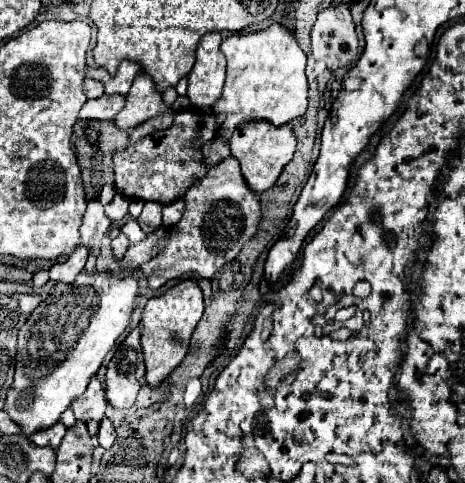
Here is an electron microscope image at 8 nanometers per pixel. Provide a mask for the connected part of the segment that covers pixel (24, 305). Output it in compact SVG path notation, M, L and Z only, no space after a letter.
M16 294L16 300L20 302L20 310L28 316L32 314L32 308L36 308L42 302L42 298L38 294Z

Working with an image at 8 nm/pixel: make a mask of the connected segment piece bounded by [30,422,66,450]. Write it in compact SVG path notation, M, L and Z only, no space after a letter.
M58 422L58 424L54 424L52 428L48 428L46 432L34 432L34 434L30 436L30 440L32 440L34 444L38 444L38 446L48 446L48 448L54 448L54 450L56 450L56 448L60 446L64 434L66 434L66 426L64 426L62 422Z

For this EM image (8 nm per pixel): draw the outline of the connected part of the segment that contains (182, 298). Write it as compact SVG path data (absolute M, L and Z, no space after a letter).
M182 280L162 296L148 300L140 320L140 334L142 334L140 344L146 362L146 382L150 388L160 386L160 382L182 364L184 356L188 354L190 336L198 320L202 318L202 312L204 312L204 300L196 280Z

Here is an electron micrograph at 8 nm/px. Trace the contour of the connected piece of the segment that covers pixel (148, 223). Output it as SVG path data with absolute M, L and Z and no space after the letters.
M146 202L142 214L140 214L136 220L138 220L140 228L142 228L146 234L154 232L156 228L162 226L162 204L158 204L158 202Z

